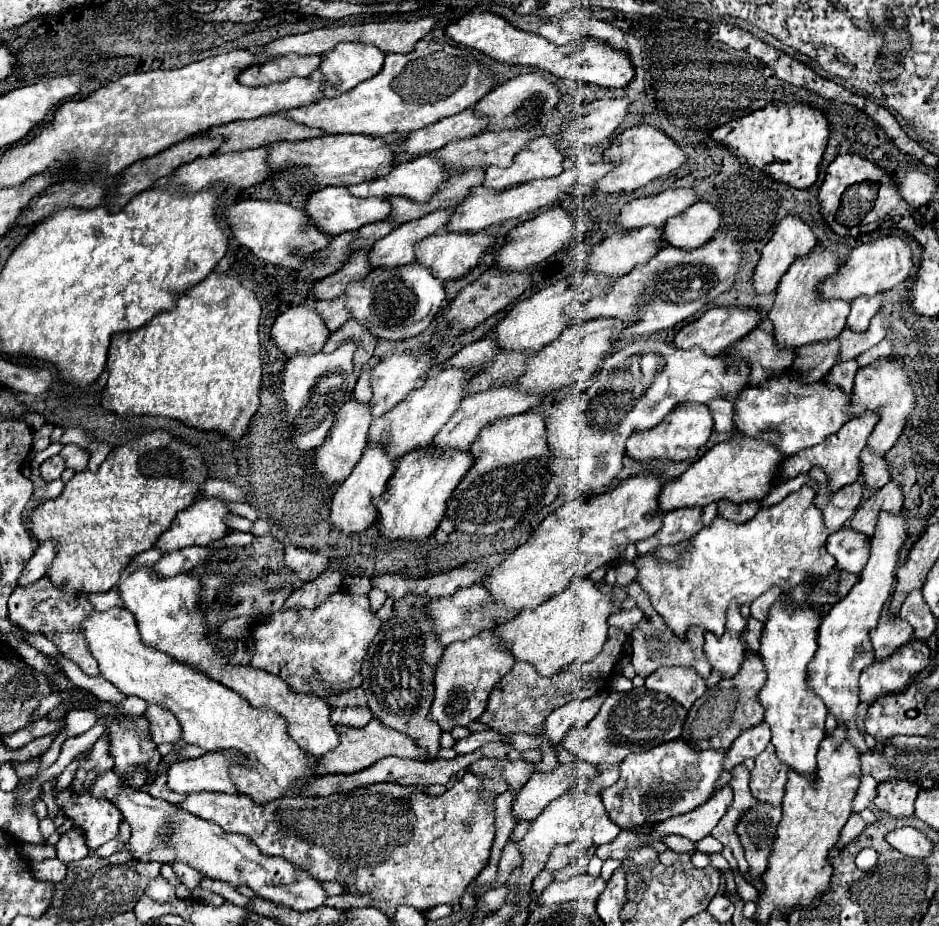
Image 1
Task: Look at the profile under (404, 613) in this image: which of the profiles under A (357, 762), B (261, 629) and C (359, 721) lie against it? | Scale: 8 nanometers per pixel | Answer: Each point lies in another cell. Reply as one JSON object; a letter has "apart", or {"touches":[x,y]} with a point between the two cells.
{"A":{"touches":[402,733]},"B":{"touches":[365,654]},"C":{"touches":[370,711]}}

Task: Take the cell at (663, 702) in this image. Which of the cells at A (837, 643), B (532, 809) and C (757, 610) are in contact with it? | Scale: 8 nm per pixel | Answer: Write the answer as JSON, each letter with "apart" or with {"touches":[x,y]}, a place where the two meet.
{"A":"apart","B":{"touches":[592,764]},"C":"apart"}

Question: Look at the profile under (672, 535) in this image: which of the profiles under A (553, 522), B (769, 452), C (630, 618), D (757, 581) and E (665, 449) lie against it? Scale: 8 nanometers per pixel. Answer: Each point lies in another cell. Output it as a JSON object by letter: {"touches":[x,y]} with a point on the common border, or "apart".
{"A":{"touches":[653,534]},"B":{"touches":[684,507]},"C":"apart","D":{"touches":[696,533]},"E":"apart"}

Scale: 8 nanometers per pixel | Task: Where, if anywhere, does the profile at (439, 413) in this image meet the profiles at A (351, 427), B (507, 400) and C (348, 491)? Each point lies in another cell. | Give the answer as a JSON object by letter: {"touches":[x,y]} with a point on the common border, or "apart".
{"A":{"touches":[367,432]},"B":{"touches":[448,419]},"C":{"touches":[388,453]}}

